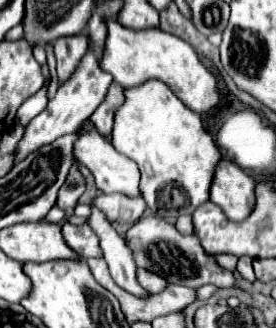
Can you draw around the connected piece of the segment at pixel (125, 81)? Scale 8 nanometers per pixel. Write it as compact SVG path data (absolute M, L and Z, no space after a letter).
M109 20L107 30L109 34L105 42L105 52L101 56L101 68L109 72L113 80L123 88L141 86L143 82L149 82L149 78L157 78L165 82L173 90L173 94L197 114L209 114L221 102L215 76L201 64L197 52L181 38L153 28L129 30L117 20Z

